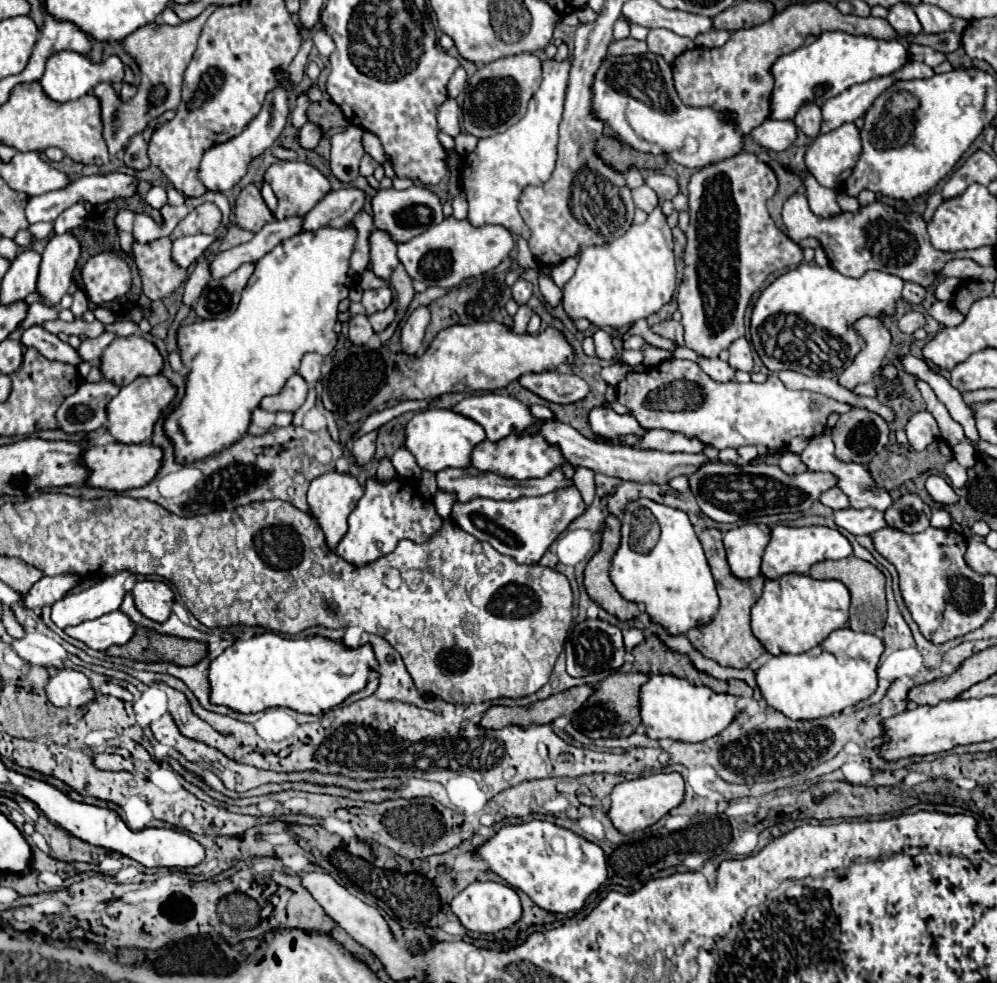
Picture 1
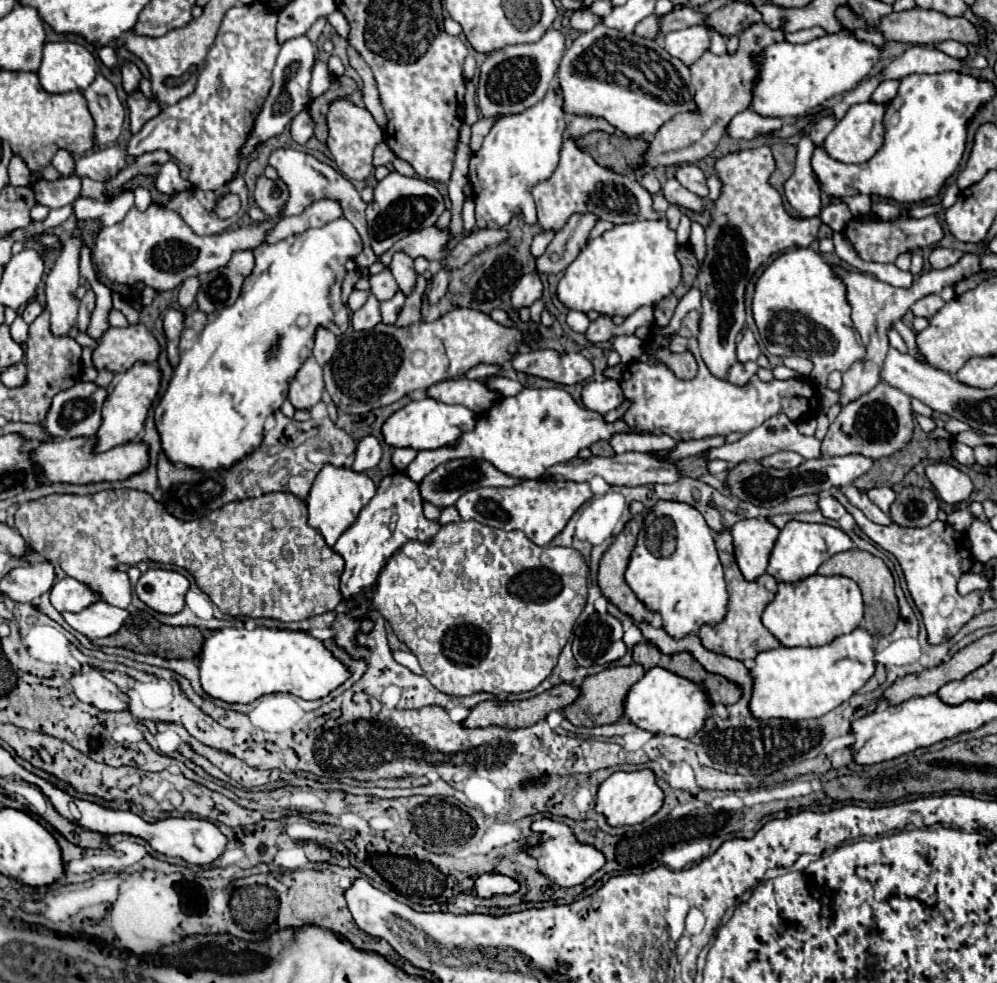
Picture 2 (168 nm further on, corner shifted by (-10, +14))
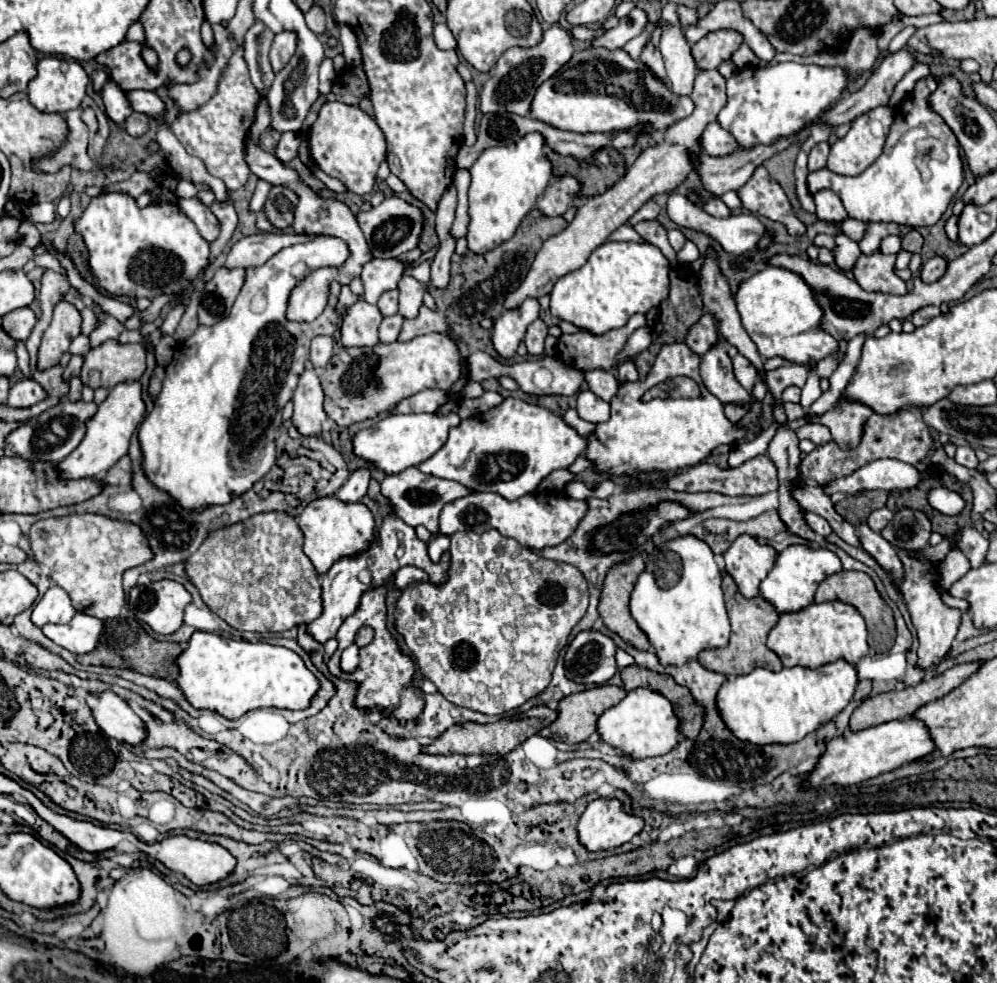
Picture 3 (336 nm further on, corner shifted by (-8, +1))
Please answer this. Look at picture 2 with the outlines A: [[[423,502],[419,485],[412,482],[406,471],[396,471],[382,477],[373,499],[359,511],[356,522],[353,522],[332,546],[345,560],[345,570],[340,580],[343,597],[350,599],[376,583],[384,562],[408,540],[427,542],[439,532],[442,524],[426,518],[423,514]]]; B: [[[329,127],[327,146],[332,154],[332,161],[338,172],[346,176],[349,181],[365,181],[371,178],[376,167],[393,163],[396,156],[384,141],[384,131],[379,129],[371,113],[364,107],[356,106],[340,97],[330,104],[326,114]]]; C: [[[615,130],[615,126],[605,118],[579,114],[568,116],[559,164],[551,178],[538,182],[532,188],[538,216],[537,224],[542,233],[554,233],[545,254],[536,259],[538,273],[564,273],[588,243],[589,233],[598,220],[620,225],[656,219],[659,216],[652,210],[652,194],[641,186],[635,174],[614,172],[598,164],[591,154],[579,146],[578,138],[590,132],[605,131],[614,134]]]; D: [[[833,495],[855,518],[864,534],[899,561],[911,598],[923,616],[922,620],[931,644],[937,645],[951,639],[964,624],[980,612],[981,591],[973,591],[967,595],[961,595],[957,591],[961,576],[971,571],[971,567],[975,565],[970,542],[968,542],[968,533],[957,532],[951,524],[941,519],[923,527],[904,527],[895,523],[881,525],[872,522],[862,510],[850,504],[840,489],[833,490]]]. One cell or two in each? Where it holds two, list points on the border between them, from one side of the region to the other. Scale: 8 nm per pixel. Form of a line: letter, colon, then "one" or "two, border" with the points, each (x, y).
A: one
B: two, border (383, 141), (373, 149), (371, 162), (375, 167)
C: two, border (598, 219), (590, 212), (575, 213), (554, 233)
D: one

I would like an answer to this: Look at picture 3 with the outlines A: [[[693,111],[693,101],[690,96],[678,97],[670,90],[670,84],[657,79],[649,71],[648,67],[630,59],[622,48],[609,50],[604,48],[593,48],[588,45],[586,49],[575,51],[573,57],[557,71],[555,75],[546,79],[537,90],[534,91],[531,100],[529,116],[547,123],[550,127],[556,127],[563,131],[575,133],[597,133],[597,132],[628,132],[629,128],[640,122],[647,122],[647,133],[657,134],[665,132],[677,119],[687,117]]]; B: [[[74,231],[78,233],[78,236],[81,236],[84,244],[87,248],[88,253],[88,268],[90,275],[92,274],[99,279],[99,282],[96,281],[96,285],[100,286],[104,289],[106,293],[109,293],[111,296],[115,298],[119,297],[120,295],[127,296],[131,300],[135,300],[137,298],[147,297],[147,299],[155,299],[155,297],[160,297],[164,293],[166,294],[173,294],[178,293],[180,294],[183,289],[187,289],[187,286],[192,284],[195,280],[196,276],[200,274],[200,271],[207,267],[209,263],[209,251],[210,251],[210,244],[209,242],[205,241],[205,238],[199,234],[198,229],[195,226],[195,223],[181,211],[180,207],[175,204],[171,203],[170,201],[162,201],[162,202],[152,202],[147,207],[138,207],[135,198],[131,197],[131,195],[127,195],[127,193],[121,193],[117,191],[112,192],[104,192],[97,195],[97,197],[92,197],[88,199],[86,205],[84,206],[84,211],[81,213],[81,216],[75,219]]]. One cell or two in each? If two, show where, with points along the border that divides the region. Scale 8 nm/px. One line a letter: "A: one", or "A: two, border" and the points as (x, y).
A: one
B: one

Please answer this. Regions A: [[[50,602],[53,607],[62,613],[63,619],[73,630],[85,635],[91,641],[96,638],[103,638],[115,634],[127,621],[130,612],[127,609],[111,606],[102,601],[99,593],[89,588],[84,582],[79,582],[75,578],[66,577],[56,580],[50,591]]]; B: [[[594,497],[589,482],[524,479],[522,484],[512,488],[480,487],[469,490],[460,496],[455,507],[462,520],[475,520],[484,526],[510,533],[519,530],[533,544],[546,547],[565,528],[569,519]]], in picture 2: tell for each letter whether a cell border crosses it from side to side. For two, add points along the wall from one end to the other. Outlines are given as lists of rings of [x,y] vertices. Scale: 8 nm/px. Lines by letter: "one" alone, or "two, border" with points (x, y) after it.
A: two, border (101, 601), (96, 601), (78, 612), (64, 611), (62, 613)
B: one

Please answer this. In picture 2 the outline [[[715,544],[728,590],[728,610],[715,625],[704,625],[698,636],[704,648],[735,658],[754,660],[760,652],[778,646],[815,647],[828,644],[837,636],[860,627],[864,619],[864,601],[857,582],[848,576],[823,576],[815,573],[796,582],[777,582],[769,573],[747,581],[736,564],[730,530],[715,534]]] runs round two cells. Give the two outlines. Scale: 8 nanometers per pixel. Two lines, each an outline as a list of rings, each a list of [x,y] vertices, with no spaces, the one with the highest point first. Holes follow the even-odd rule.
[[[730,530],[719,531],[715,534],[715,544],[720,562],[724,568],[724,577],[728,590],[728,610],[723,620],[715,625],[704,625],[698,630],[698,636],[704,648],[735,658],[736,660],[754,660],[760,652],[778,648],[782,644],[765,628],[762,623],[763,609],[775,597],[778,582],[769,573],[765,573],[753,581],[747,581],[736,564],[733,539]]]
[[[815,573],[796,582],[779,582],[775,597],[763,609],[765,628],[788,647],[815,647],[828,644],[837,636],[860,627],[864,601],[857,582],[848,576],[823,576]]]

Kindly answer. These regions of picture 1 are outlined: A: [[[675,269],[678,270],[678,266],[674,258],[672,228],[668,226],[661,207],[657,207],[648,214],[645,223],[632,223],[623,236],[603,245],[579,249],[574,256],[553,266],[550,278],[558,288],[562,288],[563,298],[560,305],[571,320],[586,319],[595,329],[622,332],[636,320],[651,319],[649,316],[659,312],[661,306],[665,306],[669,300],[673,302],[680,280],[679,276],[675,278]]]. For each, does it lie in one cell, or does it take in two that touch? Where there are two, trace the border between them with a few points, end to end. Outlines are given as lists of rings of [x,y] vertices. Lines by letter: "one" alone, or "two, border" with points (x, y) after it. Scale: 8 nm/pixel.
A: two, border (582, 249), (577, 258), (577, 265), (572, 276), (562, 288)

